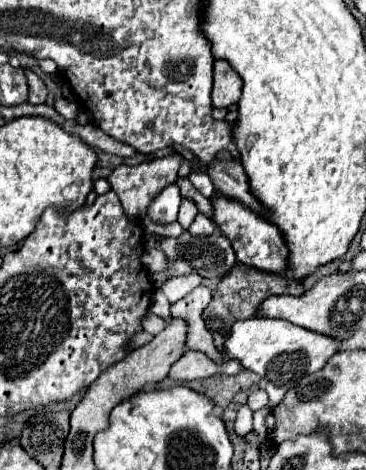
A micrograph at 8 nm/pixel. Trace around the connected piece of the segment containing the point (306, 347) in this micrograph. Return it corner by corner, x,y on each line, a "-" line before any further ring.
253,317
247,321
237,321
233,325
231,335
223,343
223,351
227,359
237,359
243,369
249,369
257,373
267,389
269,405
253,413
253,429
257,431
261,443
269,443
269,437
273,435
275,419
273,419
273,407
283,399
283,395
299,383
303,375
319,371
333,353
337,353
339,341
331,339
327,335
319,335
313,331
303,331
303,327
297,327
283,319
263,319

